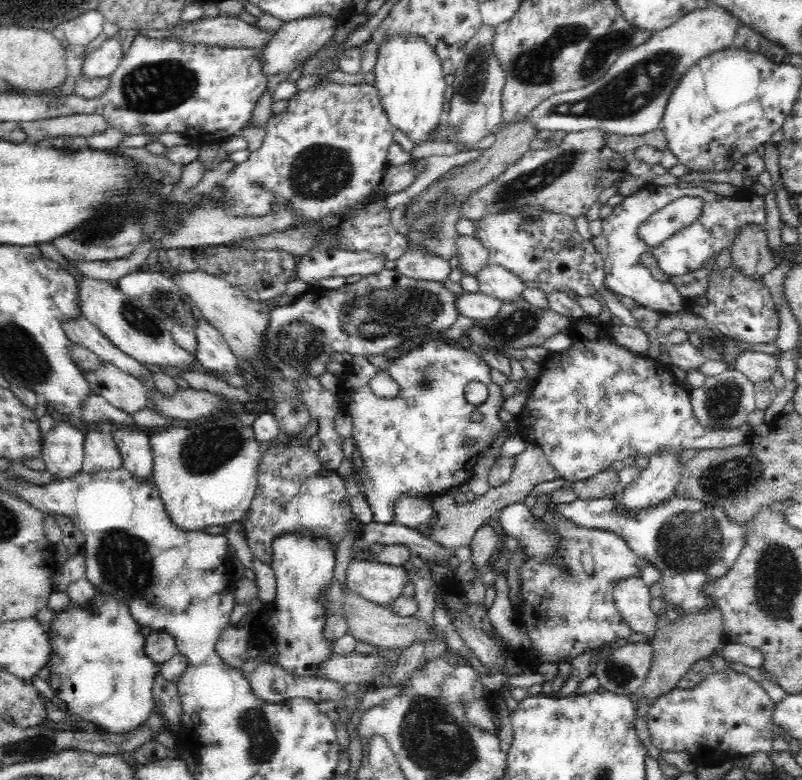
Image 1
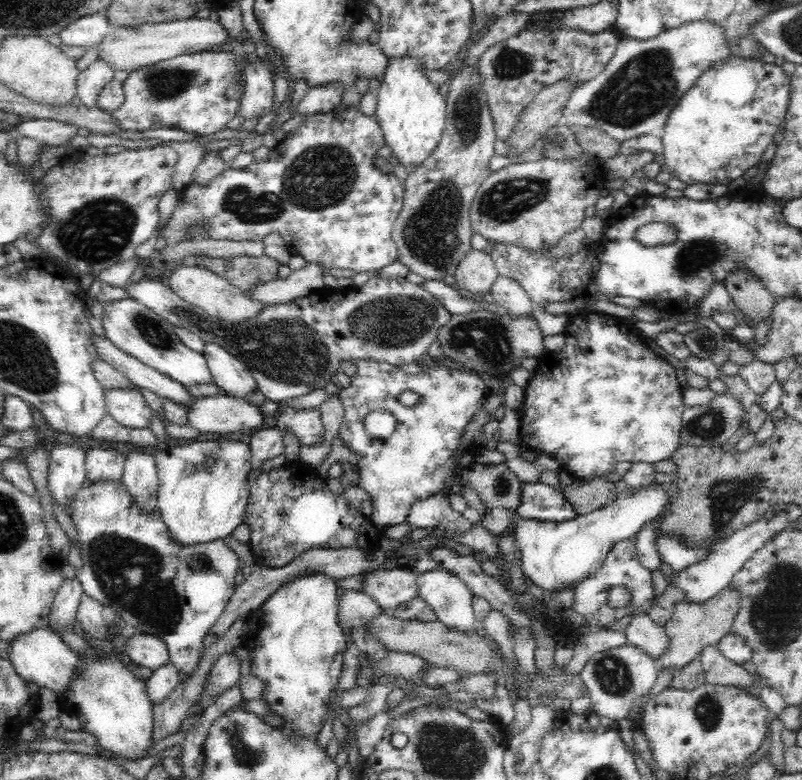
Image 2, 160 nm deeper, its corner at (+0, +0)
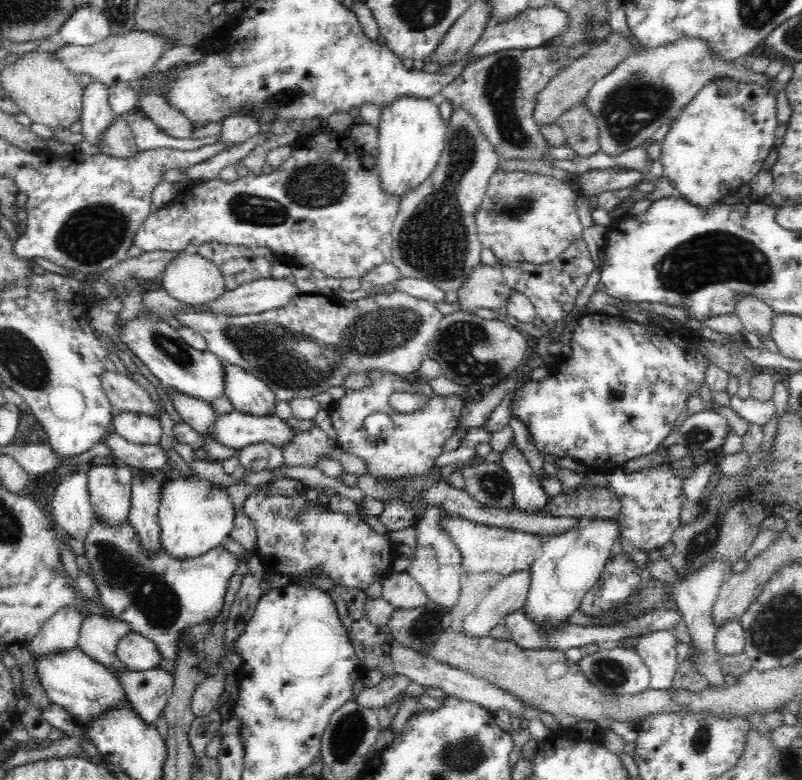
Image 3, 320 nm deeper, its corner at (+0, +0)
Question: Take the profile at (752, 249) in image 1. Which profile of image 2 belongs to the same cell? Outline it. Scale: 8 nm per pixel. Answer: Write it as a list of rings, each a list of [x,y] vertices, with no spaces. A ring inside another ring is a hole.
[[[748,270],[733,272],[723,284],[731,302],[737,304],[738,310],[745,312],[756,324],[770,319],[776,300],[754,273]]]

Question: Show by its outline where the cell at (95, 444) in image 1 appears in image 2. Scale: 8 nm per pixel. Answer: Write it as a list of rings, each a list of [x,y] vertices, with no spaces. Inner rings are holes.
[[[90,448],[86,451],[88,481],[122,482],[126,457],[114,449]]]

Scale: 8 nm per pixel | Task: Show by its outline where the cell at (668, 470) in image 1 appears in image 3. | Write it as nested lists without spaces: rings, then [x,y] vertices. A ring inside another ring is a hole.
[[[580,518],[580,524],[576,529],[570,529],[560,536],[549,536],[543,538],[540,544],[536,560],[531,564],[531,583],[527,592],[527,599],[523,611],[525,616],[537,624],[538,631],[542,635],[553,633],[557,628],[568,626],[569,619],[579,612],[579,604],[583,596],[598,582],[600,575],[605,569],[606,563],[610,561],[610,552],[617,549],[620,533],[620,519]]]

